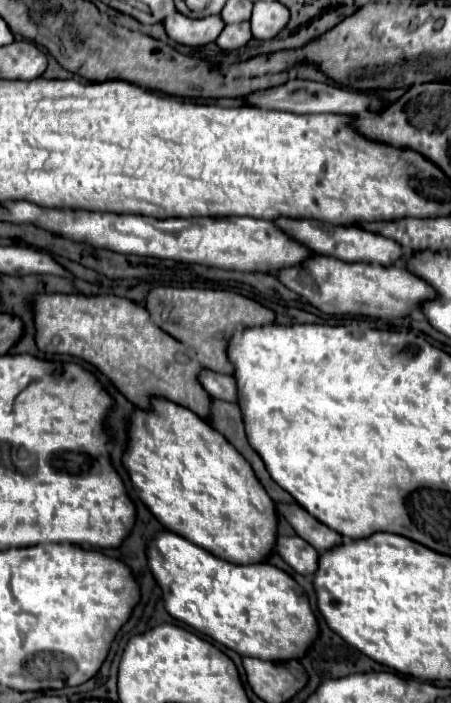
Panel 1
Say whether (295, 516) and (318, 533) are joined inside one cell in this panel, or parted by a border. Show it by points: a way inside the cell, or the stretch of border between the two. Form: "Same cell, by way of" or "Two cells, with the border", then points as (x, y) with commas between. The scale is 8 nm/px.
Same cell, by way of (303, 531)

